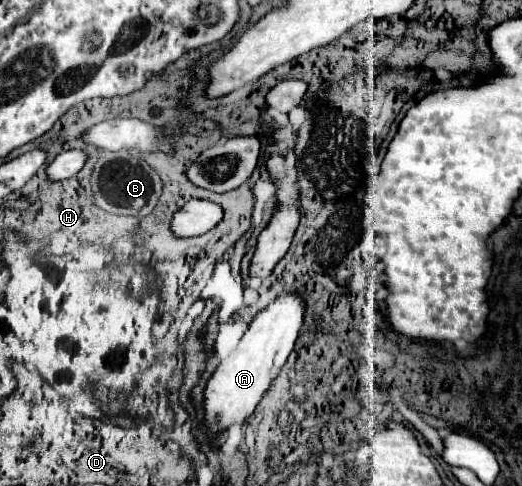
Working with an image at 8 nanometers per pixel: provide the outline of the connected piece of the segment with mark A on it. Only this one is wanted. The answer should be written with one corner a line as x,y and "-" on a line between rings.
285,291
283,295
273,299
269,307
257,313
253,323
241,337
239,345
225,361
221,361
221,365
207,383
205,425
211,433
241,425
249,415
253,415
263,393
269,389
269,383
273,381
273,377
277,377
277,371
283,367
295,345
295,339
303,325
305,309
307,305
299,291

